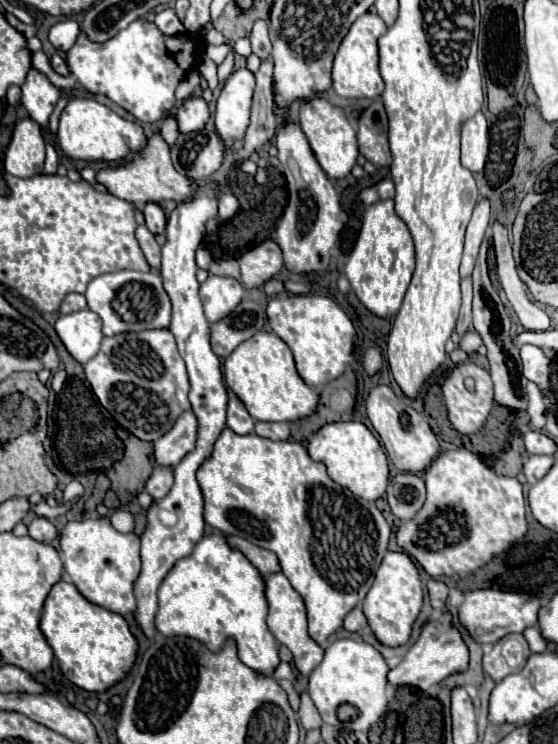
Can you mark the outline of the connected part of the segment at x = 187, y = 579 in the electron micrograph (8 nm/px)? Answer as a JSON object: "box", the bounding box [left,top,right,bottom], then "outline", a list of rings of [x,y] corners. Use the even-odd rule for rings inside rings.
{"box":[157,533,279,675],"outline":[[[223,533],[203,537],[191,557],[175,563],[157,591],[159,611],[157,631],[163,635],[185,635],[203,641],[211,651],[219,651],[233,637],[239,647],[239,659],[261,673],[273,675],[279,663],[277,641],[267,629],[267,601],[261,573],[225,541]]]}

